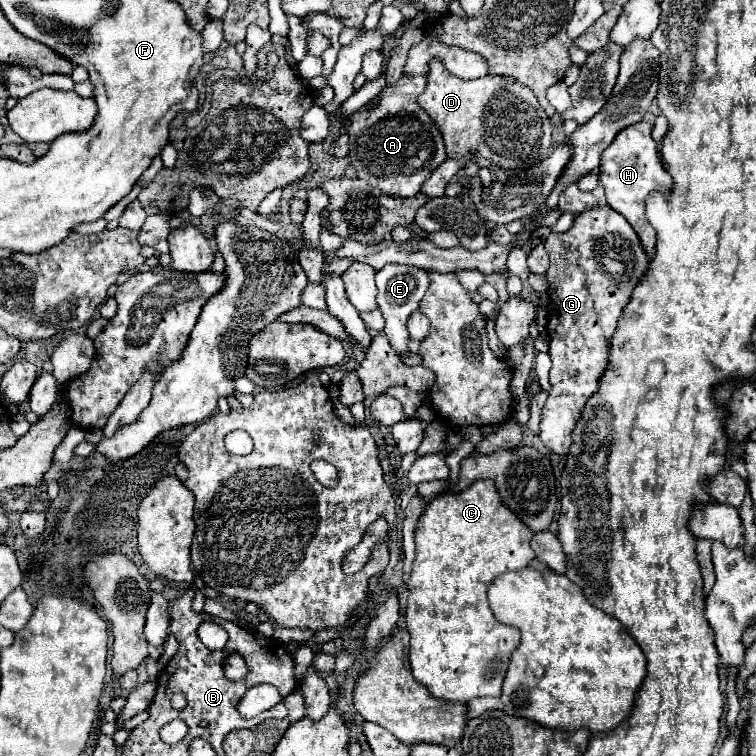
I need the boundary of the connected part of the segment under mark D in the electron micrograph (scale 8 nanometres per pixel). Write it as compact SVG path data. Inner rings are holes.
M431 60L427 70L427 88L419 96L419 106L435 120L447 150L447 158L453 160L481 160L487 158L493 166L503 170L523 168L531 164L537 154L543 158L551 150L551 122L541 108L535 94L509 76L481 76L475 80L461 80L451 76L439 64Z

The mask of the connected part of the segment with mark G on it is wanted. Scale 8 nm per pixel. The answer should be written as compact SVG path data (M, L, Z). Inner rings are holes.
M609 206L591 208L587 212L581 212L567 232L563 232L563 234L555 232L555 234L547 236L545 250L549 252L549 260L551 260L551 266L547 270L547 280L549 280L547 332L550 337L548 353L553 362L551 372L549 372L549 382L553 388L543 406L539 438L555 454L567 454L569 446L571 446L571 430L581 416L585 400L591 394L595 394L597 380L607 366L609 338L615 332L615 326L617 326L623 306L629 302L633 286L639 282L639 276L645 274L649 258L647 258L635 230L631 228L631 224Z

